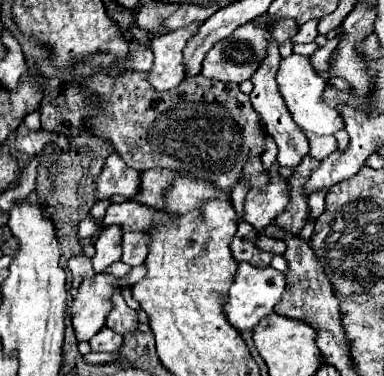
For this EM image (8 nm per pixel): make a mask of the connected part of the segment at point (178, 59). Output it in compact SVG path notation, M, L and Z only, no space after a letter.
M202 23L190 25L186 29L178 29L174 33L166 33L152 41L154 51L154 67L148 71L148 83L154 91L168 91L180 85L184 79L184 63L182 63L182 49L186 41L198 31Z

